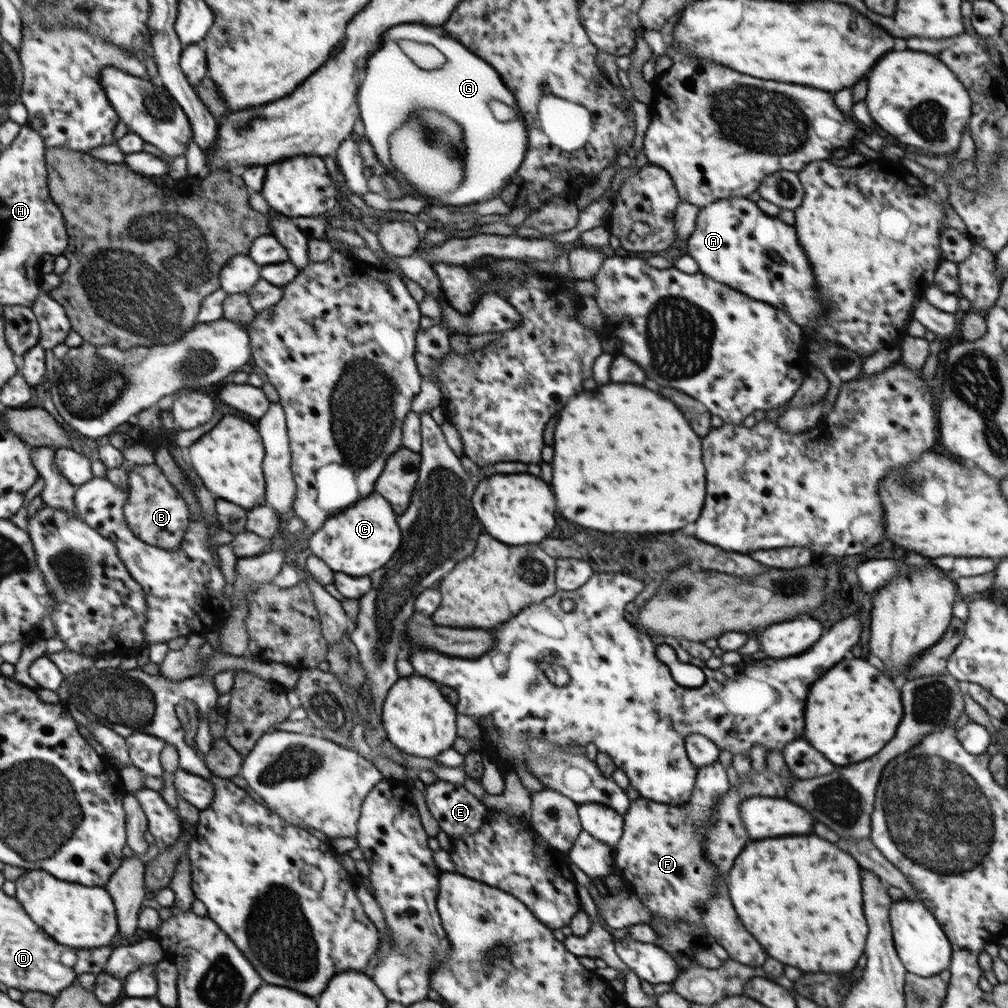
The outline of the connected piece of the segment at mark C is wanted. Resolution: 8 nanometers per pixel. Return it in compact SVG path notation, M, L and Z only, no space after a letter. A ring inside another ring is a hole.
M370 494L358 500L354 506L334 514L305 544L305 553L322 559L335 573L354 577L370 576L376 568L384 566L402 542L400 528L396 524L396 514L392 506L380 494Z

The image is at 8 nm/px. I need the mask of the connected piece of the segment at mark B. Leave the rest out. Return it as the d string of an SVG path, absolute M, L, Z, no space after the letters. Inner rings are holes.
M134 464L128 472L128 500L124 506L124 518L132 532L151 545L164 549L178 549L190 526L190 510L181 494L170 484L160 467L152 464Z

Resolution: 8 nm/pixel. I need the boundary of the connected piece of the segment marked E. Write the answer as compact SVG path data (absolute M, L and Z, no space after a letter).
M436 779L426 785L424 792L428 810L440 829L450 836L478 832L489 814L486 806L464 785Z

